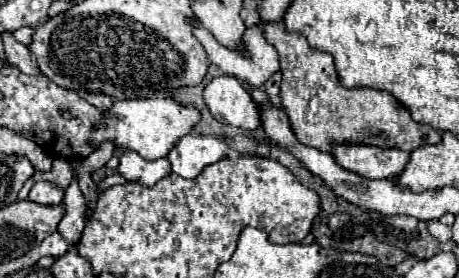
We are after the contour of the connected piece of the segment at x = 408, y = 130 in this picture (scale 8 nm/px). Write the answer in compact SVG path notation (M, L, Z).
M284 21L268 23L264 27L264 33L268 37L268 43L272 43L280 55L282 109L290 119L290 129L302 145L330 153L334 143L352 141L380 147L398 147L410 153L420 145L440 141L438 131L434 131L430 125L416 123L390 93L362 87L342 87L332 55L310 49L302 33L288 33L284 29Z

